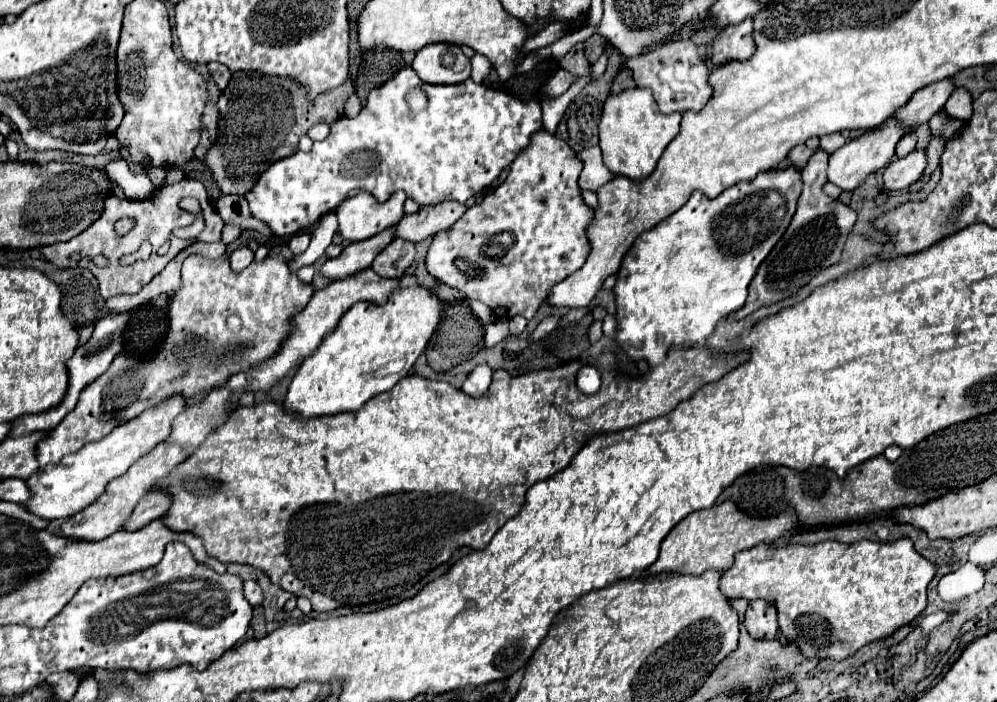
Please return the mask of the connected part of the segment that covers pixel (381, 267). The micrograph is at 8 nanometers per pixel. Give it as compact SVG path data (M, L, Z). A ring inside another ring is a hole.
M397 237L373 261L371 269L381 277L401 277L415 259L415 245Z

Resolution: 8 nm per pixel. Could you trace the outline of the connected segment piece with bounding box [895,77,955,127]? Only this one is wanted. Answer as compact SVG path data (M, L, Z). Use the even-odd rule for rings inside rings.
M945 77L945 81L937 81L933 85L927 85L925 89L919 89L913 99L901 107L895 115L909 127L919 127L921 123L927 123L939 109L943 109L945 101L953 93L955 85L951 77Z

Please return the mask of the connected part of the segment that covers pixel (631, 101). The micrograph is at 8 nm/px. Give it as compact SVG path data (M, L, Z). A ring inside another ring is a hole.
M627 89L617 95L609 95L603 105L599 121L599 147L603 151L603 163L615 175L629 179L645 179L653 173L665 147L679 133L681 113L665 115L657 109L651 89Z

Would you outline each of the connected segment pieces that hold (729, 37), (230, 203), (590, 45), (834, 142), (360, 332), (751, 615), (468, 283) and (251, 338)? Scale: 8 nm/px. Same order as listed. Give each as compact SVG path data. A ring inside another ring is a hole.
M753 19L741 21L741 25L731 25L731 29L723 29L713 41L711 61L713 65L721 65L725 61L747 61L753 55Z
M219 193L217 197L217 211L223 217L225 223L237 225L241 231L257 231L263 237L269 237L271 231L267 225L263 225L261 221L257 221L247 207L247 201L243 195L227 195L227 193Z
M594 34L584 42L584 51L591 64L595 63L602 55L604 52L604 45L605 39L599 34Z
M833 133L833 135L825 135L825 137L820 138L820 147L821 149L825 149L827 153L833 153L841 145L845 145L845 141L847 139L841 133Z
M423 285L395 289L383 305L373 301L353 305L353 309L341 317L341 325L321 341L321 349L317 349L309 361L301 363L289 385L285 407L303 417L361 409L363 403L389 391L411 371L435 333L441 313L443 301Z
M757 599L751 601L745 611L745 627L755 639L773 639L777 633L777 609L775 605Z
M545 129L533 133L529 149L517 157L511 165L511 173L503 185L491 191L481 203L475 203L457 219L449 229L437 233L429 247L425 265L427 271L441 283L459 289L467 299L479 299L501 319L511 319L521 315L531 319L539 305L545 301L545 295L553 285L581 269L589 255L587 225L593 219L593 209L583 203L579 189L579 173L583 163L575 157L565 141L555 135L549 135ZM465 261L469 267L463 271L457 263Z
M223 253L217 259L207 259L201 255L191 255L183 263L183 281L181 287L173 293L173 301L167 311L167 337L153 351L151 357L139 357L135 353L121 353L113 359L111 367L95 379L79 397L77 407L49 433L49 437L41 439L37 445L37 461L39 467L47 463L61 461L63 455L79 451L85 443L103 439L109 435L115 425L131 421L145 409L159 405L161 401L169 401L173 393L181 393L191 399L203 391L211 391L215 387L225 385L225 381L233 373L243 373L257 365L257 361L265 361L265 357L273 357L277 345L281 345L281 337L289 333L289 321L309 303L313 297L311 283L303 283L297 273L289 271L289 265L283 257L265 257L263 261L253 261L241 273L233 273L229 269L229 255Z

